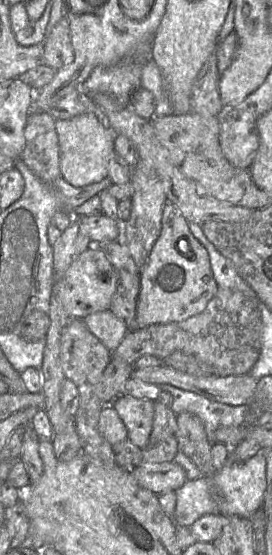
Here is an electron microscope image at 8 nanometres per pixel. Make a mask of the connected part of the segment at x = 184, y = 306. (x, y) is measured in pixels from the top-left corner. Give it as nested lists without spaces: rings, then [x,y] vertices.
[[[167,202],[163,207],[161,233],[147,262],[140,268],[140,281],[141,289],[133,329],[142,329],[161,323],[180,322],[195,316],[206,308],[208,302],[218,291],[218,284],[211,269],[207,250],[192,234],[189,222],[172,203]]]

